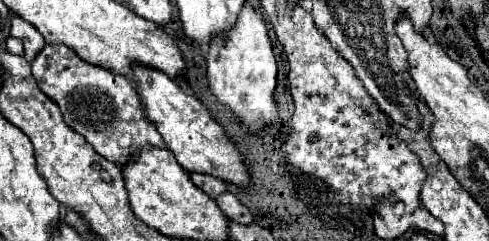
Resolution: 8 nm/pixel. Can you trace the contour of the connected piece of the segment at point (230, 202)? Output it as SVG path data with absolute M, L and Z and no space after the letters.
M229 191L221 193L221 197L217 197L217 205L223 209L223 213L235 221L235 223L243 223L243 225L249 225L253 223L253 215L237 201L235 195L231 195Z

